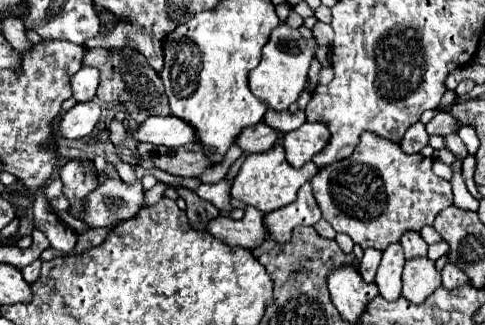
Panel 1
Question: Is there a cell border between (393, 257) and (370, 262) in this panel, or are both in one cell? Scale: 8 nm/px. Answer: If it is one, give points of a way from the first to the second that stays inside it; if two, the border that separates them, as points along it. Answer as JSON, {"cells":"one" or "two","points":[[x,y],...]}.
{"cells":"two","points":[[374,282],[375,277],[377,276],[377,269],[379,269],[381,259],[383,258],[384,250]]}

